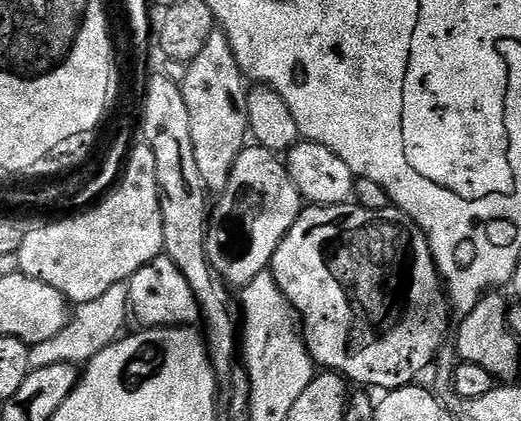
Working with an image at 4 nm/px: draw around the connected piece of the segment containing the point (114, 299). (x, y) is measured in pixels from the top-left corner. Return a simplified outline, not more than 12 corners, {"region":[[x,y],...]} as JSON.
{"region":[[127,284],[71,310],[33,369],[83,366],[125,332]]}

